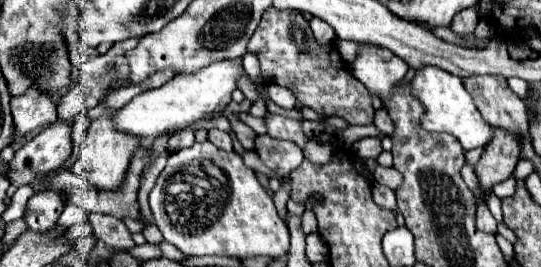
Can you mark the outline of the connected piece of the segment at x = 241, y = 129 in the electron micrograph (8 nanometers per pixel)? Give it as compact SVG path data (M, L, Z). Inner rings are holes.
M231 114L228 119L231 123L231 127L236 134L237 139L241 143L244 150L256 151L255 149L255 138L257 137L256 133L247 125L242 123L237 114Z

